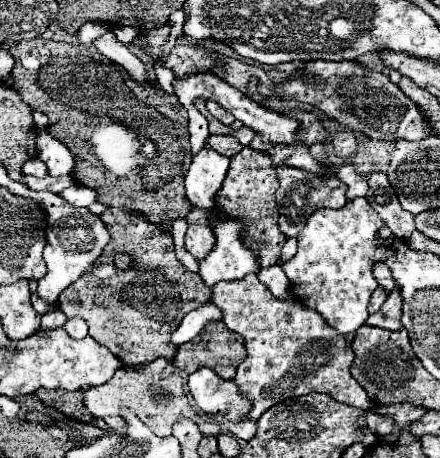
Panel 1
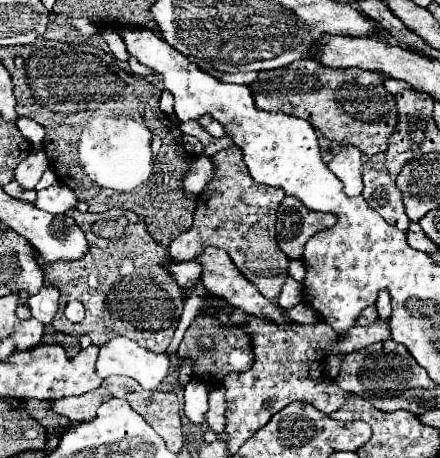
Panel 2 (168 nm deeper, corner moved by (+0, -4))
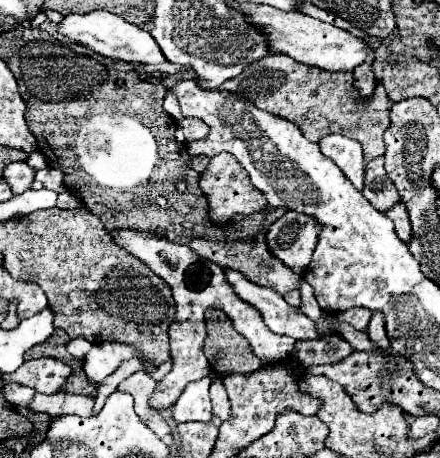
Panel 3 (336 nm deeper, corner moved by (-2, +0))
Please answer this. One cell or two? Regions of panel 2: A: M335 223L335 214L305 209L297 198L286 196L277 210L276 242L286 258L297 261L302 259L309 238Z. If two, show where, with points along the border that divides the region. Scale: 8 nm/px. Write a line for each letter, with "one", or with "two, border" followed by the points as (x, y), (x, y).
A: one

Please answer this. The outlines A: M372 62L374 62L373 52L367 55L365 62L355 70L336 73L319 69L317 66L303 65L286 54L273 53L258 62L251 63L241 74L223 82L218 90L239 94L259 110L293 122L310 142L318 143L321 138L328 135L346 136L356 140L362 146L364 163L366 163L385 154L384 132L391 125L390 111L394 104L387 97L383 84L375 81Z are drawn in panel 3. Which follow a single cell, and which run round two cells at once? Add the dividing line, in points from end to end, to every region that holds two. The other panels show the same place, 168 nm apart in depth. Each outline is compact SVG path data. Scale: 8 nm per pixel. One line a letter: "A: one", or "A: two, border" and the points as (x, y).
A: two, border (352, 71), (355, 88), (363, 97), (366, 98), (372, 94), (376, 82)

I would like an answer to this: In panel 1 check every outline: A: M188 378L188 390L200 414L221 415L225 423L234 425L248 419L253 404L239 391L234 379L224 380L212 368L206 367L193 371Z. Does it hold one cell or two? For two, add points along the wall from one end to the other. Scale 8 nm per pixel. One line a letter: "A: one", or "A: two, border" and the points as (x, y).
A: one

